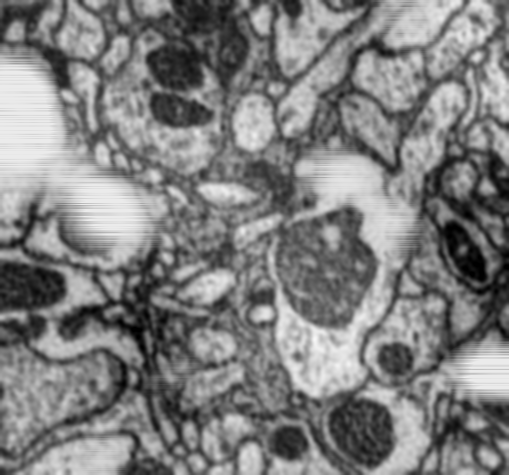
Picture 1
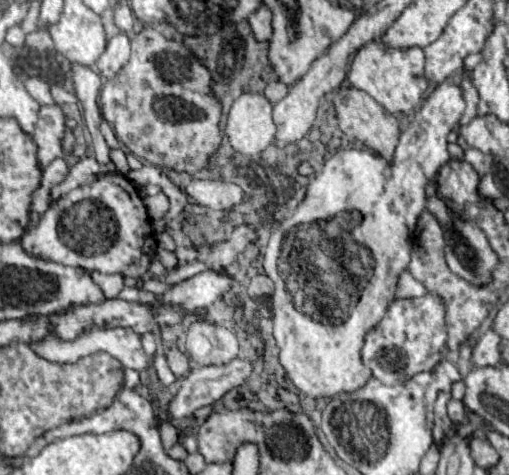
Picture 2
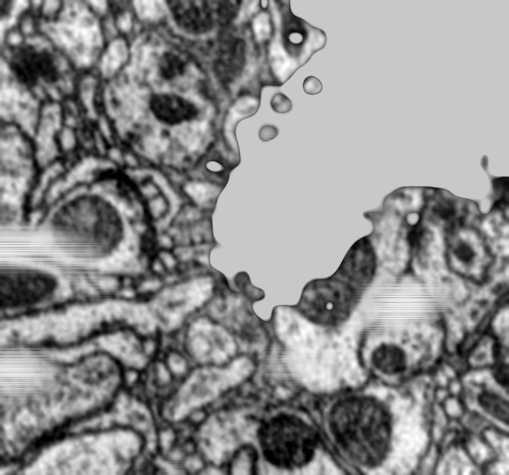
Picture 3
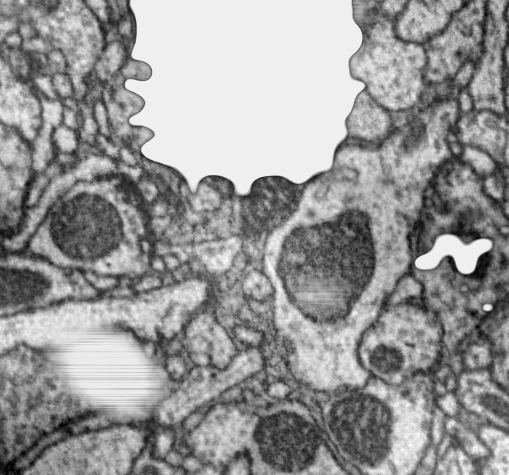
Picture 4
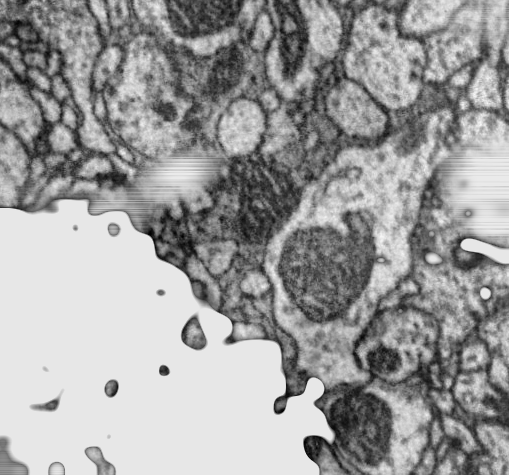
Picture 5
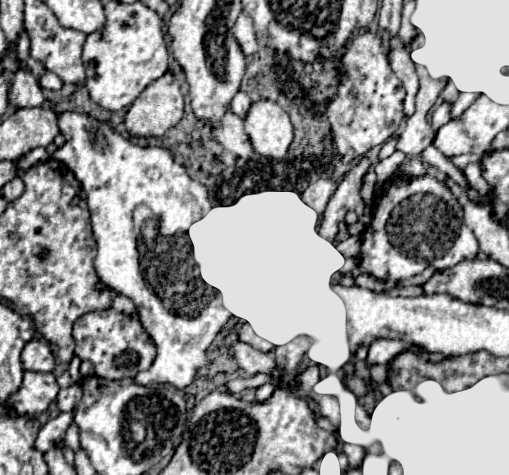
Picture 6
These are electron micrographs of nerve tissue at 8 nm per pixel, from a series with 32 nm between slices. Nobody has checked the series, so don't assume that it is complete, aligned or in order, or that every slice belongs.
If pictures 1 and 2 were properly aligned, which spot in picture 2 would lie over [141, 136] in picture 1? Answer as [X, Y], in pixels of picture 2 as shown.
[141, 136]

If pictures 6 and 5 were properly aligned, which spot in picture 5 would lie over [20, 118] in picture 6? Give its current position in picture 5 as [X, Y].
[488, 118]

